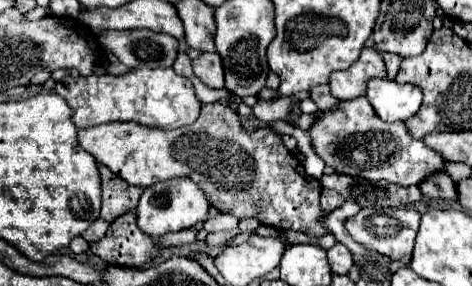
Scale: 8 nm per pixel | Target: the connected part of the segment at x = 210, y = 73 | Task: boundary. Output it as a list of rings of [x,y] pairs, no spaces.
[[[202,53],[198,59],[192,61],[194,75],[212,89],[224,87],[224,69],[218,53]]]

